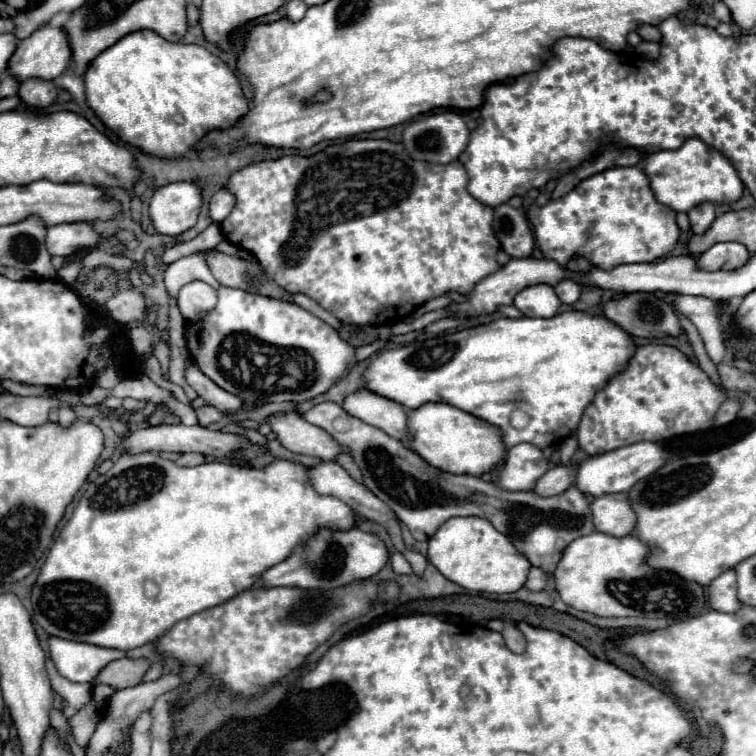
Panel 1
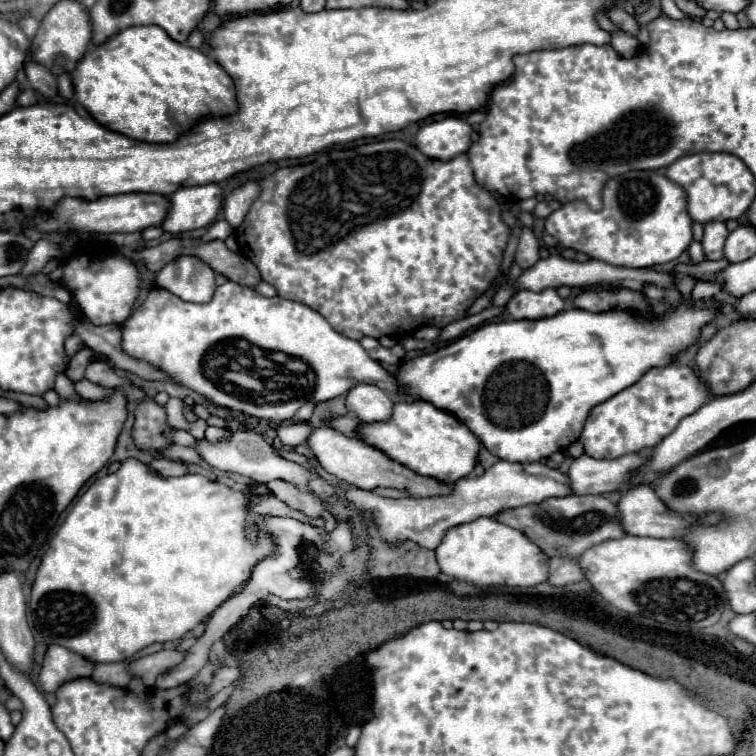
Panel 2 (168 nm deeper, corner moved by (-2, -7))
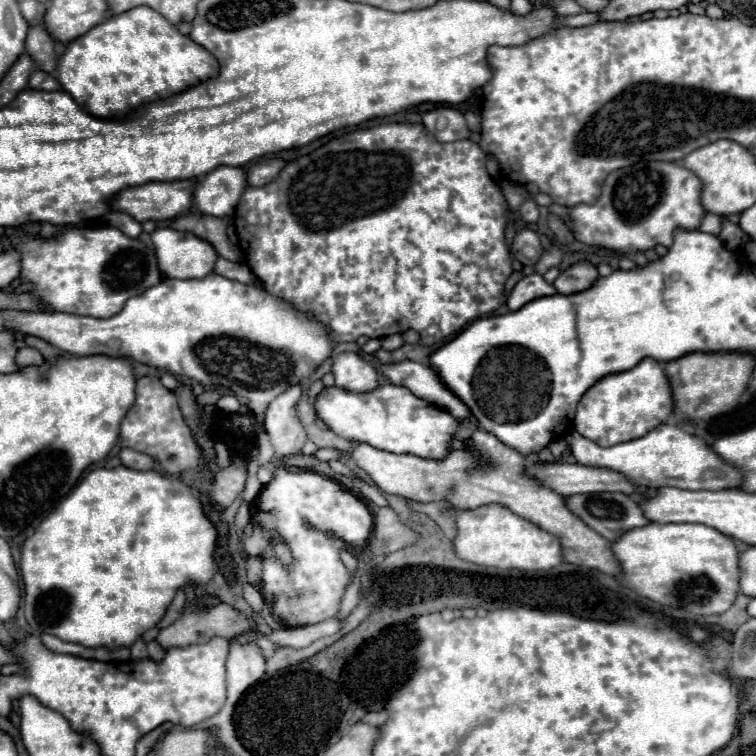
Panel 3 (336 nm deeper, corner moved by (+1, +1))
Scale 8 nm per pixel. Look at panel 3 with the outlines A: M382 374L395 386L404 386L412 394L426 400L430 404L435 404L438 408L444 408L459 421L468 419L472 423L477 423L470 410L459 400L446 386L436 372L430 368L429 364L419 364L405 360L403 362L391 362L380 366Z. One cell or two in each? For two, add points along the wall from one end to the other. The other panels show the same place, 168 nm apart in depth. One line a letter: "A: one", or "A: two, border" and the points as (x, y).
A: one

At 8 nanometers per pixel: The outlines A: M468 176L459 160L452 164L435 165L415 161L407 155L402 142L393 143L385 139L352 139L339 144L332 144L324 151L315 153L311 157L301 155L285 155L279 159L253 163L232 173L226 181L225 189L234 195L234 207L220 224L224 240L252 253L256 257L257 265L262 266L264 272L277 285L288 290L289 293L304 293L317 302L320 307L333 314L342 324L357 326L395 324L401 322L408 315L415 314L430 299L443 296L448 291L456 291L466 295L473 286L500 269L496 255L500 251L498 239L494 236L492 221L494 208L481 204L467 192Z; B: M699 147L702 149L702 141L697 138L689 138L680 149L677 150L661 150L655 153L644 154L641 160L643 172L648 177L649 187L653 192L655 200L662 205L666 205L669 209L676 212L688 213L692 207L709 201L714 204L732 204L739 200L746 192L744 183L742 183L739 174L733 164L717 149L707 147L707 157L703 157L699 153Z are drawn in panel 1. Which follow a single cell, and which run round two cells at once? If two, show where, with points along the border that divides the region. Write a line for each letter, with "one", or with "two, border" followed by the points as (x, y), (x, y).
A: one
B: one

